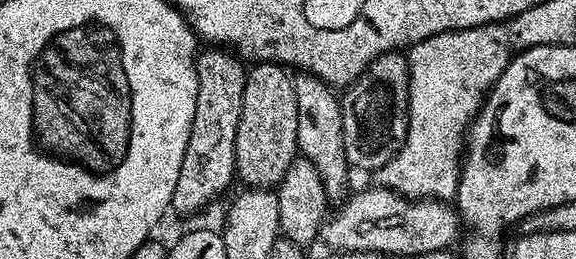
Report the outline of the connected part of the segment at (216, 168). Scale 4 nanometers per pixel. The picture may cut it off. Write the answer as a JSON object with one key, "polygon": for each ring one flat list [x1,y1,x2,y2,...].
{"polygon":[[207,48,204,54,202,51,196,57,195,67,197,108,189,132,189,144,185,148,185,160,181,160,181,176,177,176,177,188,173,188,171,201,171,210,179,214,191,214,209,205,230,184,231,178,233,182,236,177,237,124,241,120,248,71,248,67,226,48]]}

